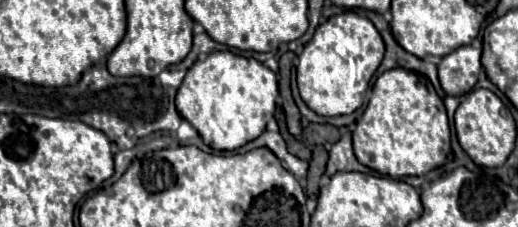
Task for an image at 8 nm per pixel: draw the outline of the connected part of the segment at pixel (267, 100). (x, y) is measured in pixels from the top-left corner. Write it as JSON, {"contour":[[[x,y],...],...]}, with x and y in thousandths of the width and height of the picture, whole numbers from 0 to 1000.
{"contour":[[[444,220],[402,238],[359,326],[340,414],[340,476],[363,529],[394,634],[413,661],[456,661],[498,608],[529,520],[537,432],[537,344],[506,273],[448,238]]]}

